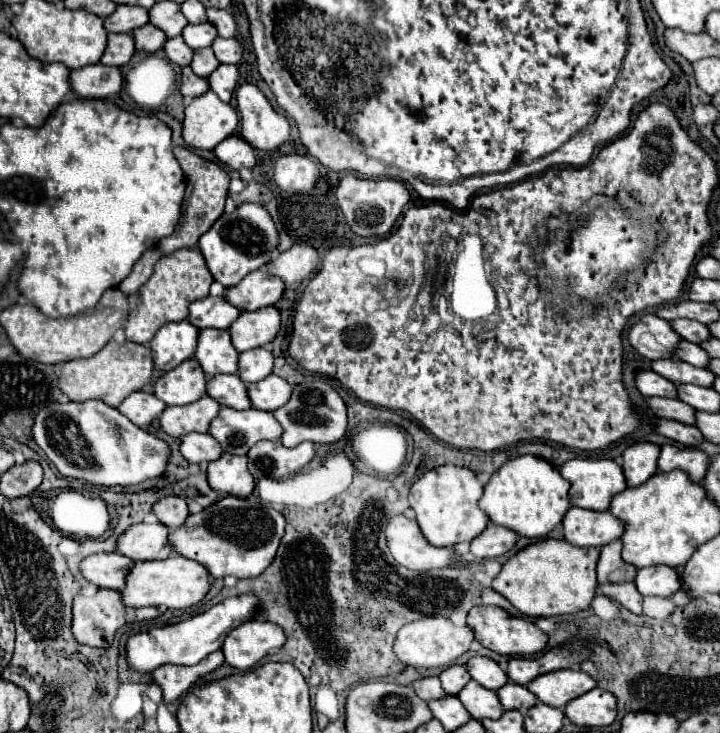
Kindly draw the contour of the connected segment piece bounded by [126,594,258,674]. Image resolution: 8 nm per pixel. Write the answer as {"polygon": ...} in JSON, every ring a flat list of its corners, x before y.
{"polygon":[[236,596,236,598,226,598,224,602,212,606,210,610,182,620,178,624,162,626,162,628,152,628,148,632,140,632,128,638,126,642,126,662,130,670,140,672,140,674,150,674,160,666,166,664,178,664,178,666,188,666,188,664,198,664,204,656,208,656,214,650,220,650,224,638,230,634,230,630,238,628,246,620,254,618,254,608,258,600,254,596]]}

